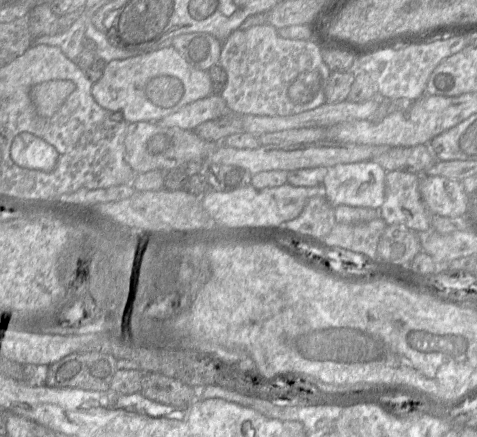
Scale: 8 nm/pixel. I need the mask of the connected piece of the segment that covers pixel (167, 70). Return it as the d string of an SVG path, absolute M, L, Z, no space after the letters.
M169 46L124 60L106 63L102 77L93 83L92 96L102 108L120 113L127 123L157 122L213 93L208 71L194 68Z

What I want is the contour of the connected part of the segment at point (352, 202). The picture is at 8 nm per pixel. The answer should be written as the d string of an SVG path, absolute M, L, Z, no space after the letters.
M374 161L335 165L323 180L325 198L334 209L346 205L378 210L385 200L386 175Z

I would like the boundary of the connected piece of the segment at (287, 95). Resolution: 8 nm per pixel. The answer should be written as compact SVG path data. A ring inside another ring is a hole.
M269 25L237 29L222 42L219 65L227 75L225 88L220 93L229 113L237 115L289 116L309 111L326 103L325 88L331 70L323 60L324 44L312 40L285 39Z

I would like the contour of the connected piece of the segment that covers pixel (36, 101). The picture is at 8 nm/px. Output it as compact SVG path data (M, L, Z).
M51 80L34 85L30 97L39 116L52 117L75 90L70 80Z

